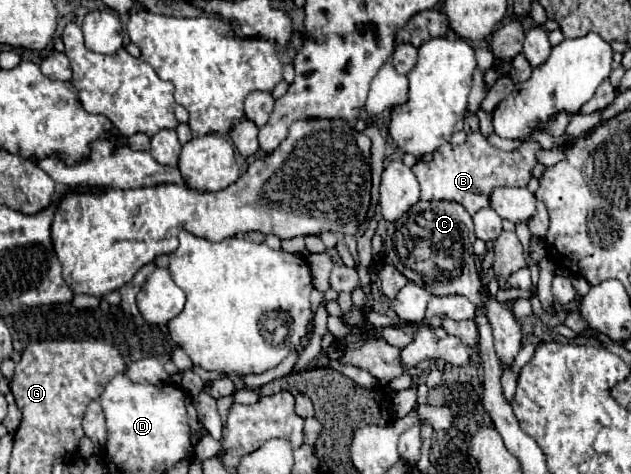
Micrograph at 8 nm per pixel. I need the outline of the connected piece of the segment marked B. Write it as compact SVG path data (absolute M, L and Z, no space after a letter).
M480 132L468 134L464 144L442 144L432 162L418 162L412 170L422 188L422 200L452 200L462 204L470 214L490 206L490 190L494 186L526 186L530 182L530 170L536 164L538 142L522 142L514 152L502 152L494 148Z

